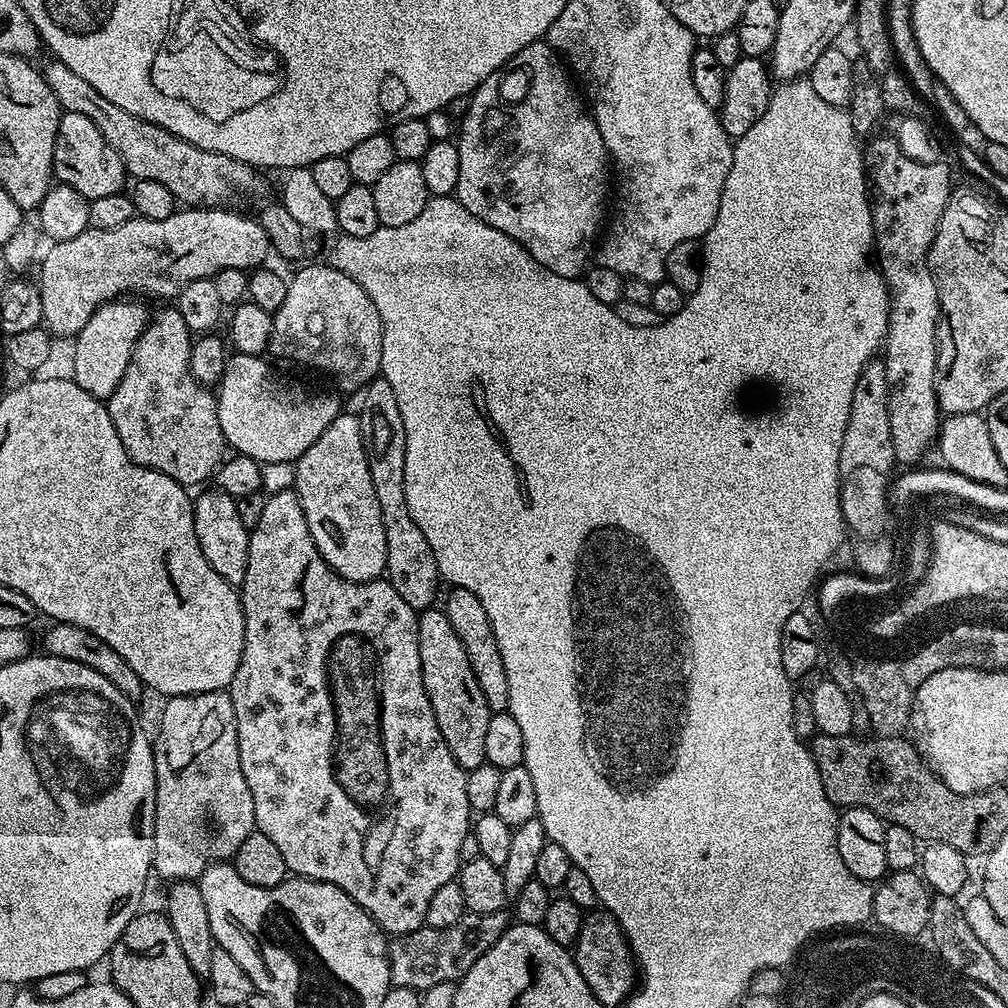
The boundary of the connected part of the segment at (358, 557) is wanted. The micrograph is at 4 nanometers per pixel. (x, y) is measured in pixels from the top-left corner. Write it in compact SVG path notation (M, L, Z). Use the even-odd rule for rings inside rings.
M341 411L330 426L295 461L296 482L294 491L302 502L302 514L306 514L306 526L310 526L310 534L314 538L314 546L322 554L324 561L342 578L347 580L375 580L385 575L388 566L386 554L386 530L382 526L382 510L378 506L378 494L374 494L374 482L370 478L368 455L364 449L364 439L360 429L360 417Z

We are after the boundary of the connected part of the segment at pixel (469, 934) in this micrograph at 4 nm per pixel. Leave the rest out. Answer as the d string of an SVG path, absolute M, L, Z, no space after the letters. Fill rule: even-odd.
M501 910L490 914L468 912L454 926L445 928L423 927L405 936L395 937L388 949L390 974L393 985L397 988L414 988L423 990L438 986L438 982L458 982L502 938L510 926L510 916Z

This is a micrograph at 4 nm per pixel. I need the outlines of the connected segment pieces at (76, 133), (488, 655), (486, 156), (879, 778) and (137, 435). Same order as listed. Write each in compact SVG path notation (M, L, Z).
M64 112L58 122L58 134L54 146L54 158L52 159L52 175L59 183L78 190L87 200L103 198L106 194L118 194L125 191L126 173L122 158L102 138L102 130L86 118L86 114L77 112Z
M452 588L449 596L442 600L442 611L450 618L450 626L454 626L462 646L466 646L466 654L470 658L470 666L474 670L474 678L478 678L478 687L482 689L488 708L494 712L506 712L510 702L510 682L506 679L506 665L502 662L502 654L498 650L498 638L494 638L494 626L486 610L482 607L482 598L470 594L465 588Z
M536 40L530 46L518 50L514 58L507 60L497 72L490 74L490 78L482 81L475 92L471 93L468 109L459 121L461 124L460 137L458 137L458 186L454 195L462 202L462 206L466 206L466 210L470 210L470 214L474 214L474 218L482 218L482 222L494 226L494 230L502 230L502 234L510 234L514 242L521 244L532 255L534 262L546 266L546 270L559 276L576 278L585 271L589 263L587 262L588 251L591 248L593 251L594 241L601 231L600 219L604 216L604 195L608 192L608 176L610 180L610 157L602 142L602 134L598 134L598 126L592 121L591 111L586 107L585 101L581 99L578 92L576 97L576 92L568 81L569 69L565 67L562 60L560 65L559 59L561 60L561 57L557 49L551 48L544 40Z
M856 734L846 736L815 735L810 741L810 751L822 778L822 790L830 802L845 808L868 808L888 824L906 826L917 840L930 844L954 846L963 856L983 857L996 849L1002 833L996 834L996 788L974 794L958 794L933 774L932 767L920 757L920 751L911 739L903 735L873 735L873 740L859 740Z
M175 306L162 309L157 316L155 313L145 324L144 332L130 354L122 382L118 382L114 394L106 401L110 422L114 422L114 430L118 430L118 438L122 438L122 446L131 460L143 468L158 470L185 486L200 484L207 476L209 479L220 467L226 452L226 441L218 422L216 396L203 388L194 374L190 374L193 339L193 333L189 332L186 322L182 322L182 314Z

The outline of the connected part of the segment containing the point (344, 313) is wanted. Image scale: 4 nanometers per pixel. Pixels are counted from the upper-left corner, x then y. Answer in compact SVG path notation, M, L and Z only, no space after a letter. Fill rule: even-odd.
M312 264L288 280L286 298L272 318L272 340L268 343L268 352L296 364L305 364L308 368L317 368L333 376L344 388L359 389L380 376L382 318L378 310L374 310L374 302L370 302L366 290L362 290L354 278L324 264Z

